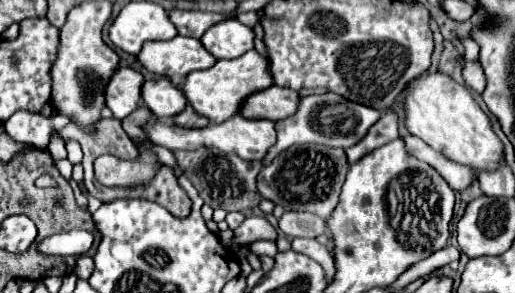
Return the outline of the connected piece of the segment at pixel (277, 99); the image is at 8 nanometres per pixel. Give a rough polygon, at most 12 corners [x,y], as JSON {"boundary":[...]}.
{"boundary":[[272,84],[250,94],[238,114],[276,120],[296,112],[298,92]]}

